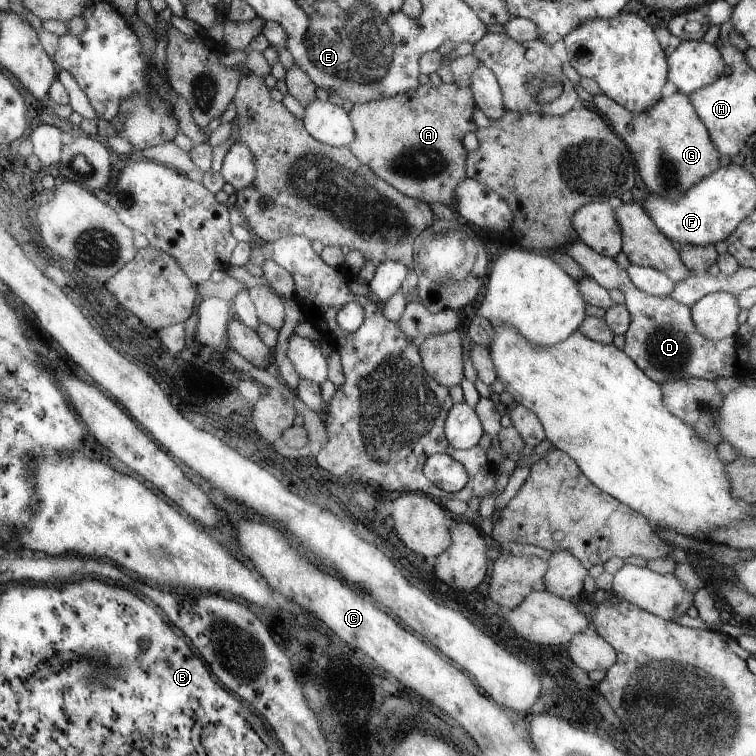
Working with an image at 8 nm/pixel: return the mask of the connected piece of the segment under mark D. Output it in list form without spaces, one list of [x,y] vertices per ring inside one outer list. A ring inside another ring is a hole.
[[[580,240],[566,244],[562,250],[604,289],[616,289],[624,294],[624,306],[630,314],[630,325],[624,334],[626,344],[622,351],[658,385],[661,386],[668,380],[686,380],[693,377],[708,381],[732,376],[745,377],[750,372],[752,360],[748,342],[742,341],[737,335],[721,340],[710,340],[702,336],[694,325],[692,309],[688,305],[679,304],[670,295],[656,297],[642,292],[633,284],[624,268],[620,268],[612,258],[602,257],[594,252]]]

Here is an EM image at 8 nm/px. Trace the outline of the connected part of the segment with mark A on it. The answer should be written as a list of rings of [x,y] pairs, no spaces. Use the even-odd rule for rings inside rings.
[[[454,83],[437,87],[427,84],[407,94],[366,103],[354,102],[350,117],[356,136],[347,147],[374,176],[401,194],[429,206],[440,202],[452,208],[458,187],[465,182],[468,171],[466,156],[469,155],[460,140],[468,132],[476,133],[472,120],[474,108],[473,90]]]

